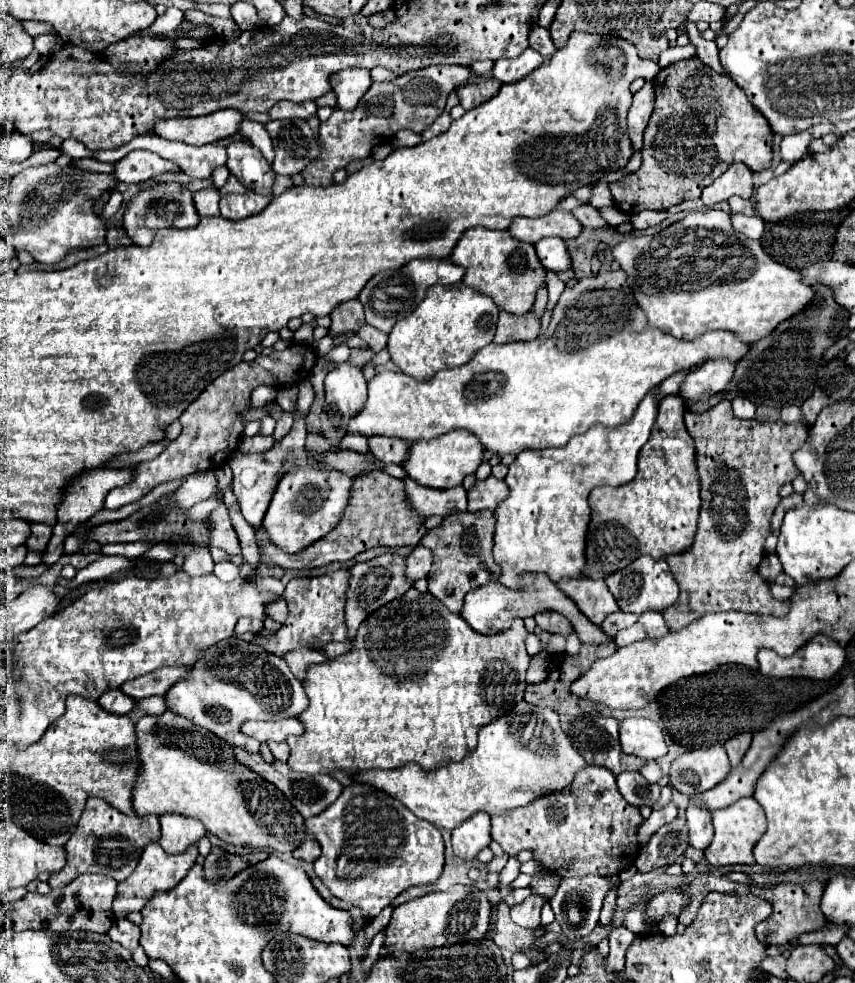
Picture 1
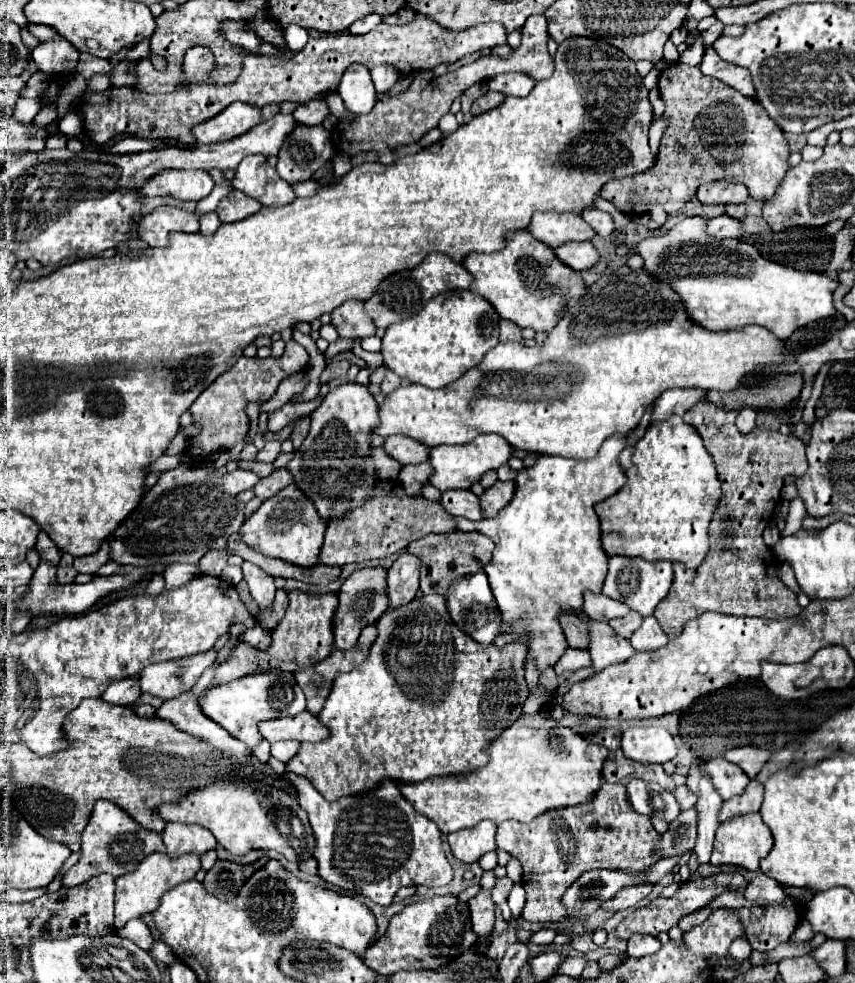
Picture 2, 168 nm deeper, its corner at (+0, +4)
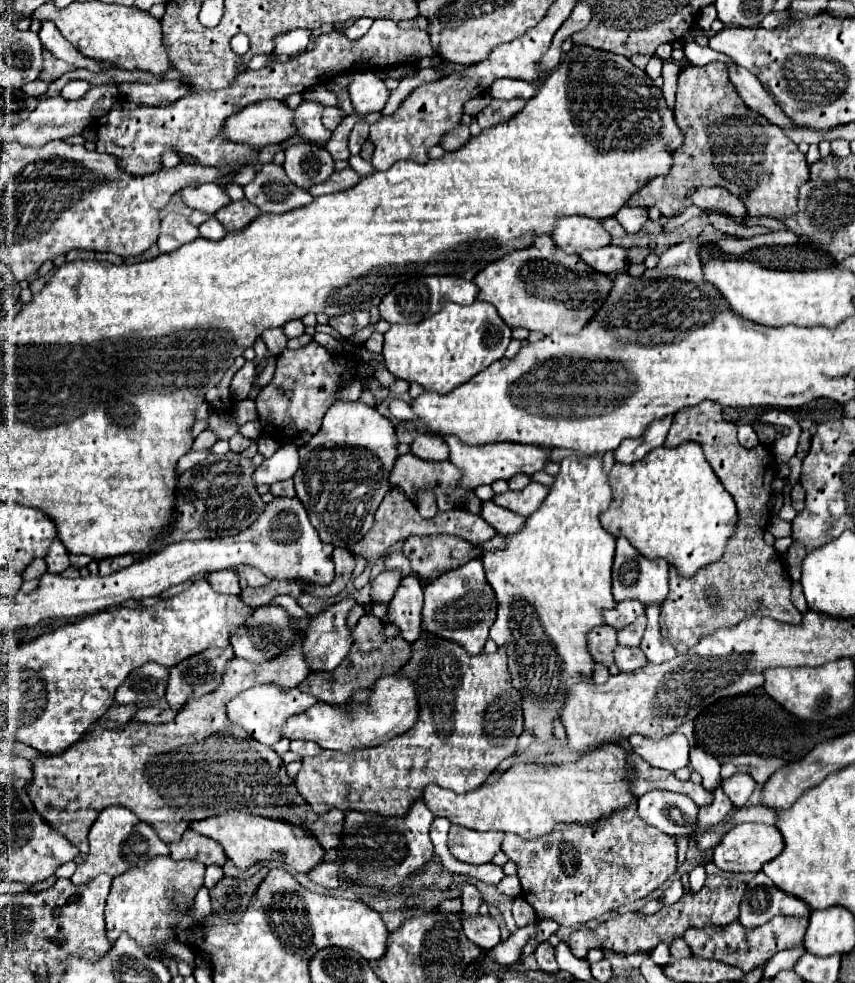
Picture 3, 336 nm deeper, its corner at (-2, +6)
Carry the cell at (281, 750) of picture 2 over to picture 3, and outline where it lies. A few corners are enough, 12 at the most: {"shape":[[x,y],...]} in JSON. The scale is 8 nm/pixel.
{"shape":[[292,740],[290,750],[300,756],[322,752],[314,742]]}

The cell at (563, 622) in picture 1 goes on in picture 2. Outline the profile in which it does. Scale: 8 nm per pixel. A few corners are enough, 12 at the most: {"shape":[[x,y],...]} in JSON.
{"shape":[[574,614],[558,616],[572,648],[588,648],[584,620]]}

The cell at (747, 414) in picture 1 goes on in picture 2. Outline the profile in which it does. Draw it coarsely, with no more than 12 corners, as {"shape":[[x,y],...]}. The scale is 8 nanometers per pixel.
{"shape":[[742,408],[736,412],[740,432],[756,426],[756,410]]}

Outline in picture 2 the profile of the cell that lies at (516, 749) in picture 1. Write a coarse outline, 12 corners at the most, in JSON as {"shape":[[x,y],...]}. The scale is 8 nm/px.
{"shape":[[520,720],[476,772],[396,786],[450,834],[586,802],[604,746]]}

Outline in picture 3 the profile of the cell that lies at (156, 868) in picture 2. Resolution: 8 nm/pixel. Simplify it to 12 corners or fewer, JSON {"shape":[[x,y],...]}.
{"shape":[[156,856],[112,880],[108,940],[152,958],[204,884],[206,866]]}

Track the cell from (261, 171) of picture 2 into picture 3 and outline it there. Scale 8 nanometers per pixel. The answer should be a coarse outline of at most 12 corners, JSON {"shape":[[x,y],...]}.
{"shape":[[264,164],[244,186],[260,212],[284,214],[308,206],[308,190],[288,180],[284,168]]}

